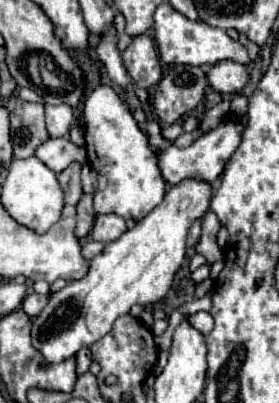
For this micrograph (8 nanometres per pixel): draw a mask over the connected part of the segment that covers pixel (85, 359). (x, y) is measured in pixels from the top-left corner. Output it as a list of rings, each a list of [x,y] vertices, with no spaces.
[[[83,347],[79,353],[77,353],[77,373],[83,375],[89,371],[89,365],[91,365],[91,351],[87,347]]]

